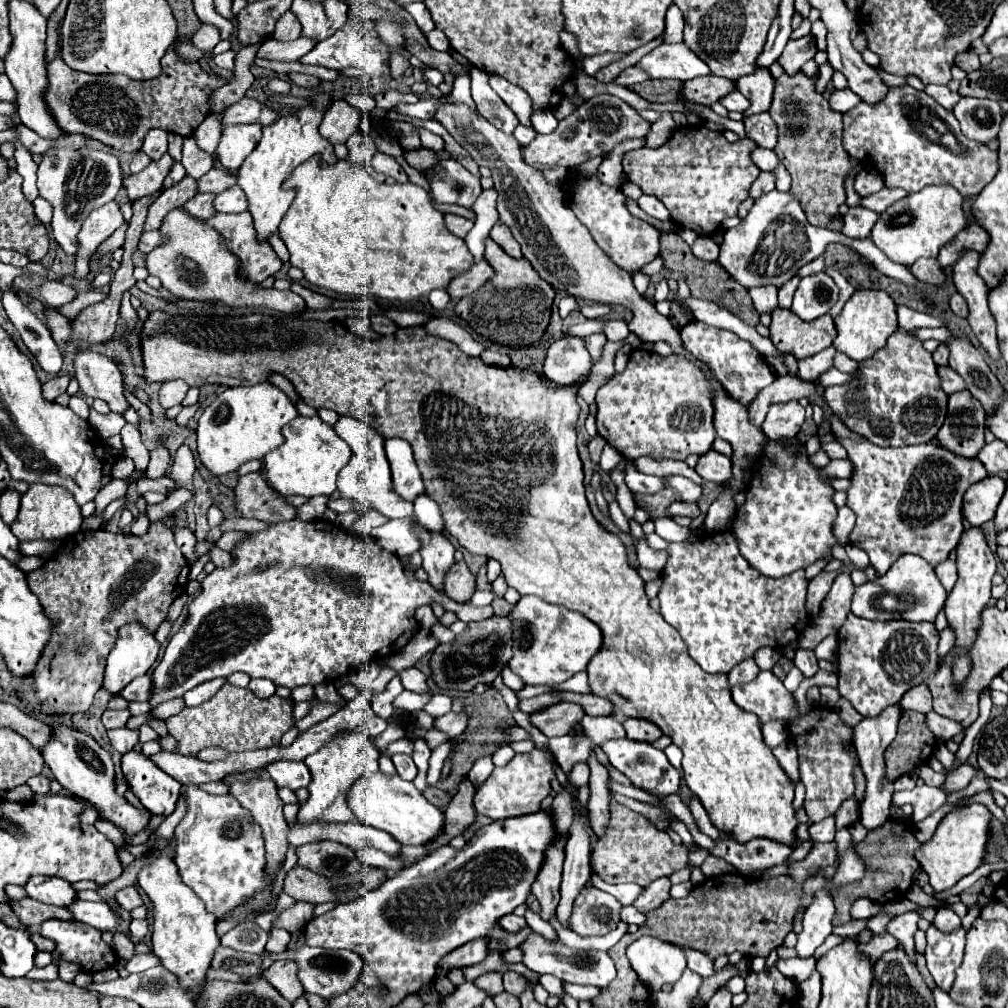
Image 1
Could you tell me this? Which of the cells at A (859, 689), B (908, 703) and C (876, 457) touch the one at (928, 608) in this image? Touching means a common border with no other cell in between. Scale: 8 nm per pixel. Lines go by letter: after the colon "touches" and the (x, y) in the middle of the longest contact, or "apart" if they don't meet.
A: touches (891, 619)
B: apart
C: touches (908, 553)

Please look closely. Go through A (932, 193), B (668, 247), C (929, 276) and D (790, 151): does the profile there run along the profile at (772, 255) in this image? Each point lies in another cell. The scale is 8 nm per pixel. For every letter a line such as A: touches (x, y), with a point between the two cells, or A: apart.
A: touches (886, 254)
B: touches (730, 276)
C: touches (913, 274)
D: touches (807, 217)

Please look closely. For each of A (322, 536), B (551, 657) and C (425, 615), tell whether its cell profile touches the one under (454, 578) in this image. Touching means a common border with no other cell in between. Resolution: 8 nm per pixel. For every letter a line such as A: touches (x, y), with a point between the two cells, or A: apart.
A: touches (455, 601)
B: apart
C: apart

